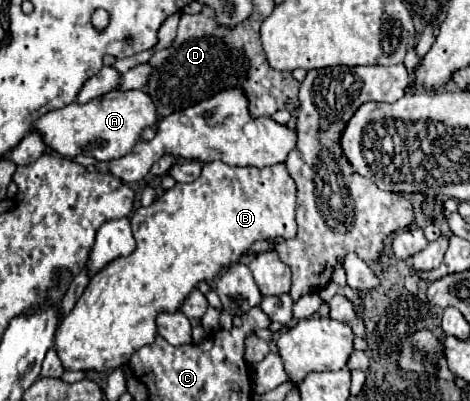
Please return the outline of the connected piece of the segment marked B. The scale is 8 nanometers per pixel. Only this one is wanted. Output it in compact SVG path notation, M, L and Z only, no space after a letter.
M207 162L203 164L201 168L201 176L195 180L195 182L187 182L187 184L175 184L171 190L165 190L161 196L155 198L155 202L147 208L137 208L131 216L131 230L133 230L133 236L135 236L135 250L129 254L129 256L121 256L121 258L115 258L113 262L109 262L103 270L99 270L89 286L85 288L83 296L77 300L75 308L61 320L59 324L59 330L55 334L55 350L65 366L65 370L83 370L83 372L89 372L89 370L95 370L95 372L109 372L109 370L115 370L115 368L121 368L123 364L129 362L131 354L135 354L135 350L139 350L139 346L145 346L145 344L151 344L157 336L157 326L155 326L155 318L159 312L177 312L179 306L183 306L187 294L191 294L197 284L201 280L213 280L221 268L227 268L231 264L235 264L251 246L253 242L257 240L275 240L275 238L295 238L297 234L297 222L295 222L295 204L297 204L297 194L295 194L295 180L287 174L287 166L285 164L275 164L275 166L267 166L267 168L237 168L237 166L227 166L225 162Z

